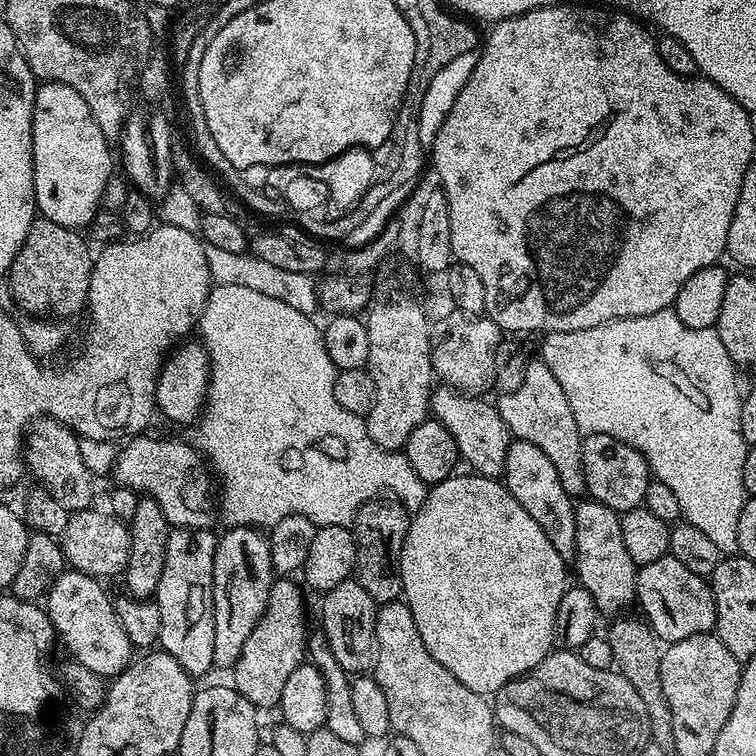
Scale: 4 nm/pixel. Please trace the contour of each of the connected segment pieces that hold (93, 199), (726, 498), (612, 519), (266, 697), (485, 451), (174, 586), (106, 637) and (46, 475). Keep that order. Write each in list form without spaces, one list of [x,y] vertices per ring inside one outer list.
[[[44,82],[36,89],[32,111],[32,161],[36,211],[43,219],[84,230],[101,211],[100,199],[112,176],[114,152],[98,130],[86,98],[65,84]]]
[[[672,308],[658,310],[658,314],[646,314],[638,318],[622,318],[611,320],[602,326],[590,326],[586,330],[574,330],[573,332],[550,332],[543,337],[540,344],[539,359],[558,378],[558,386],[566,394],[566,402],[570,402],[570,410],[574,410],[574,422],[578,422],[581,433],[584,434],[610,434],[638,450],[646,458],[648,471],[655,479],[666,482],[670,490],[678,497],[681,517],[687,523],[698,526],[706,538],[714,541],[714,546],[722,554],[732,554],[737,551],[736,539],[738,538],[738,514],[742,514],[742,506],[746,499],[744,490],[744,463],[748,457],[749,444],[742,438],[742,426],[740,425],[740,401],[742,399],[742,387],[736,381],[737,365],[732,363],[730,354],[726,354],[726,346],[722,346],[722,338],[718,338],[715,328],[703,328],[694,330],[685,326],[679,320],[678,314]]]
[[[591,498],[576,504],[574,514],[574,546],[576,547],[576,576],[579,587],[590,590],[596,608],[608,618],[615,617],[633,607],[636,599],[637,565],[630,558],[622,538],[620,516],[610,506]]]
[[[292,578],[273,579],[266,610],[250,638],[246,638],[238,662],[230,669],[231,687],[239,690],[242,698],[250,701],[257,710],[275,709],[279,705],[290,674],[294,674],[306,660],[309,633],[304,632],[304,596],[300,593],[301,585],[294,581]]]
[[[436,386],[432,390],[430,412],[439,424],[450,430],[450,438],[454,438],[454,446],[458,446],[461,461],[465,465],[468,463],[475,475],[500,478],[506,466],[506,450],[514,437],[506,422],[502,422],[502,414],[495,403],[487,404],[480,399],[484,398],[476,394],[458,394],[456,389],[447,386]]]
[[[172,528],[165,548],[165,566],[154,602],[162,614],[159,647],[193,678],[213,671],[214,614],[212,575],[217,533],[212,528]]]
[[[65,570],[48,588],[46,613],[53,633],[59,643],[64,643],[71,659],[86,666],[86,670],[94,670],[94,674],[115,678],[132,663],[134,649],[130,638],[126,638],[126,630],[122,630],[122,622],[118,622],[113,597],[108,597],[103,586],[97,577]]]
[[[45,415],[32,421],[22,440],[22,459],[27,471],[32,471],[44,486],[43,491],[70,514],[93,507],[92,499],[96,496],[94,473],[82,462],[80,442],[81,437],[65,424]]]

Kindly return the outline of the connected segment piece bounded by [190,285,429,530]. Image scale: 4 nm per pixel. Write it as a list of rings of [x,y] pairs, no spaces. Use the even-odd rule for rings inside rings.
[[[215,285],[208,294],[208,301],[198,325],[198,333],[200,332],[201,336],[199,339],[208,351],[208,398],[203,412],[200,413],[200,419],[191,429],[193,432],[190,440],[218,481],[218,512],[222,520],[225,520],[225,525],[233,528],[254,527],[270,530],[275,524],[282,522],[282,518],[290,514],[302,514],[302,518],[310,518],[310,522],[322,528],[348,526],[355,521],[358,510],[366,501],[381,494],[399,500],[409,513],[420,509],[428,496],[429,485],[424,484],[422,478],[418,478],[418,474],[414,474],[403,451],[387,452],[382,446],[378,446],[374,438],[370,438],[367,419],[358,414],[350,414],[350,410],[342,410],[342,406],[338,406],[337,400],[334,399],[334,378],[338,370],[334,362],[330,362],[330,354],[326,354],[321,325],[316,325],[314,320],[311,315],[286,306],[286,303],[278,298],[270,298],[269,295],[250,290],[247,286]]]

